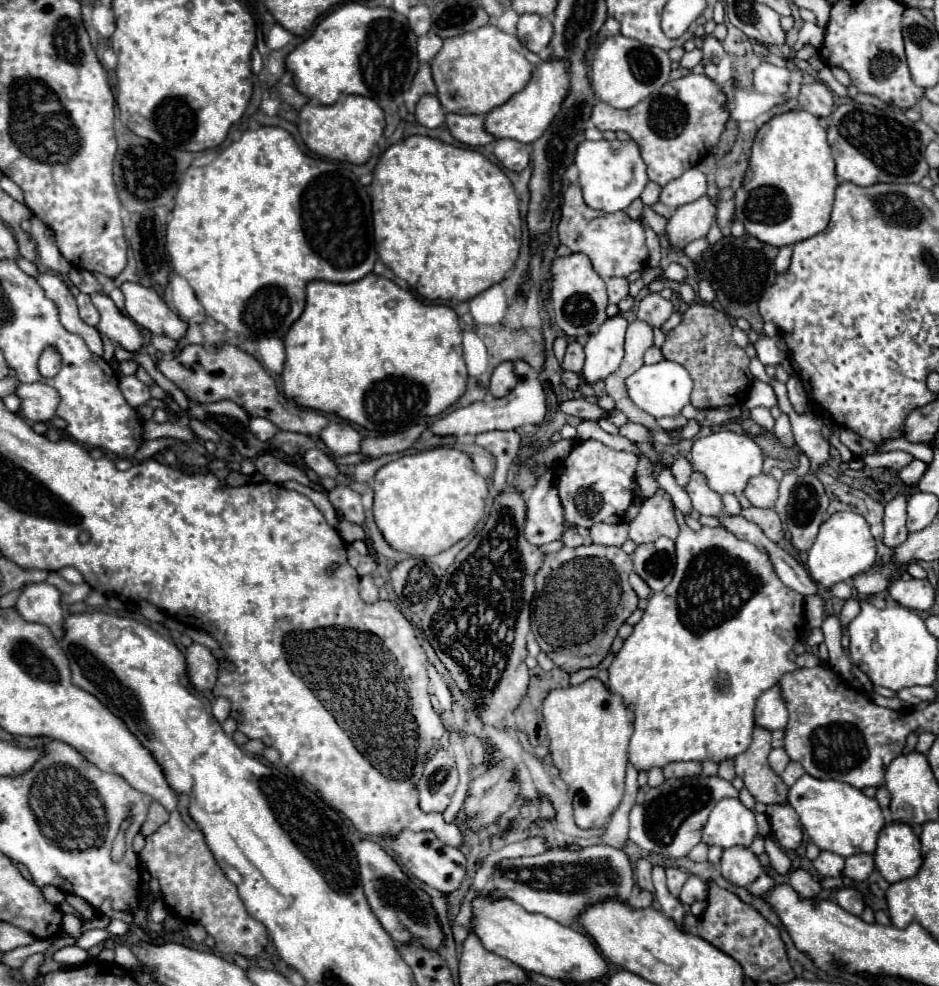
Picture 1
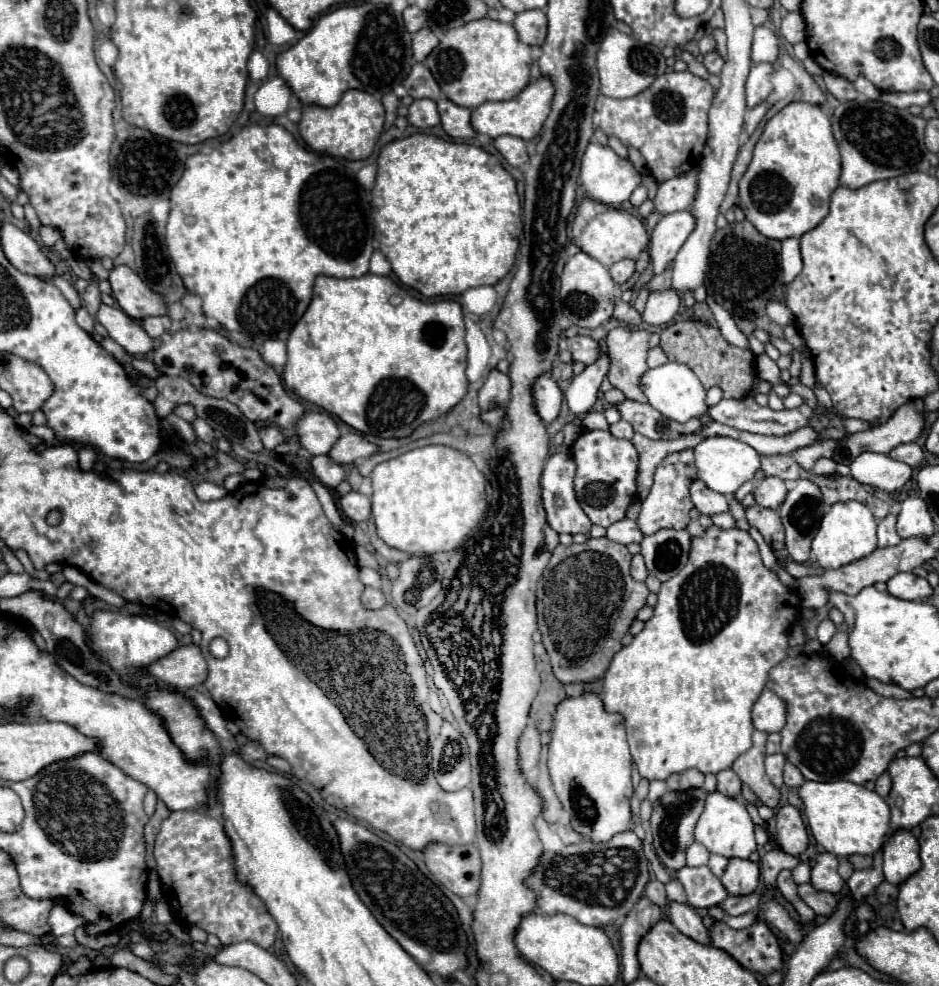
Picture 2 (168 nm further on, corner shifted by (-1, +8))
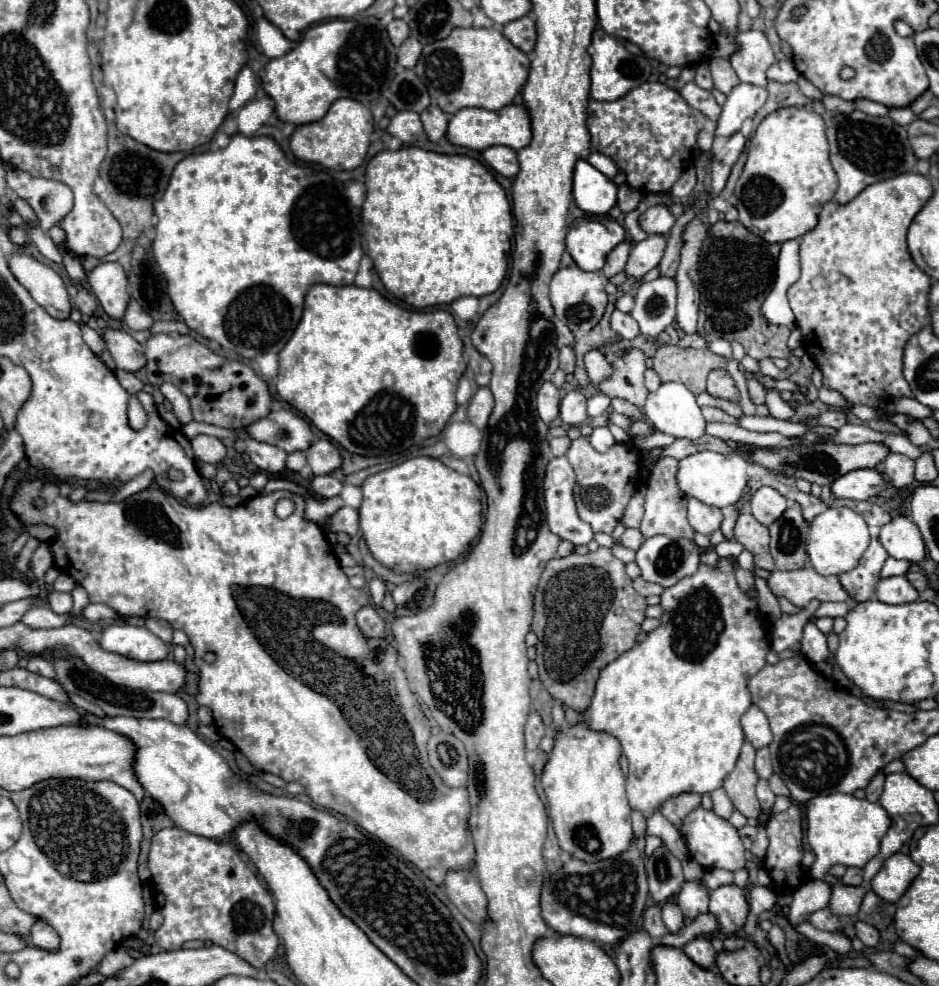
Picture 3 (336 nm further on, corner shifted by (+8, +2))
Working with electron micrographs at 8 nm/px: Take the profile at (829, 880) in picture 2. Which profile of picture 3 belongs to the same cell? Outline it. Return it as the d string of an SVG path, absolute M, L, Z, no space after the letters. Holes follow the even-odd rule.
M809 881L799 887L789 905L787 921L791 927L797 927L803 921L809 921L811 913L817 909L827 909L831 899L831 887L825 881Z

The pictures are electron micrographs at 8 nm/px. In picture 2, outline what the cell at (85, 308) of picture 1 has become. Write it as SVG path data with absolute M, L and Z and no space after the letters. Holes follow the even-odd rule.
M88 285L88 289L80 293L80 299L82 299L82 305L88 309L88 313L96 317L96 311L100 307L100 289L96 285Z

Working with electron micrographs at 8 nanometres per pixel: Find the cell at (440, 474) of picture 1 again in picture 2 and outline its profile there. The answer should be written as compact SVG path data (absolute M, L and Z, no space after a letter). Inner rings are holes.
M428 445L406 451L390 461L384 461L372 471L372 517L376 521L378 537L400 551L416 553L416 555L432 555L438 551L452 551L460 545L460 541L480 523L484 517L488 503L484 499L486 479L474 465L474 461L452 447L446 445Z

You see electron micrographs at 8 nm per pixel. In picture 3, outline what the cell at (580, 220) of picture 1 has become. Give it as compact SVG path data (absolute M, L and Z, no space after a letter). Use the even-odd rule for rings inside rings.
M586 215L574 222L567 233L567 251L571 253L573 261L577 263L579 269L583 271L599 271L603 269L603 259L609 255L609 251L625 241L625 231L617 221L603 223L601 217L591 217Z

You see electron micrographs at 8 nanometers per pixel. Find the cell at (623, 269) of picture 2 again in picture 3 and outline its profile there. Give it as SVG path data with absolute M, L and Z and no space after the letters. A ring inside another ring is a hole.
M623 241L621 245L617 245L617 249L613 249L613 251L607 255L607 263L605 263L605 267L603 267L603 275L605 275L607 279L613 277L615 273L621 273L621 271L625 269L629 251L631 251L631 241Z

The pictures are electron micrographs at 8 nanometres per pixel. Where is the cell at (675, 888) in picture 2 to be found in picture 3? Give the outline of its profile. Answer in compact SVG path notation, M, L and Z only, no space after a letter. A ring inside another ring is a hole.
M665 903L661 907L661 911L663 911L663 921L665 921L669 933L677 933L685 925L685 917L677 903Z

